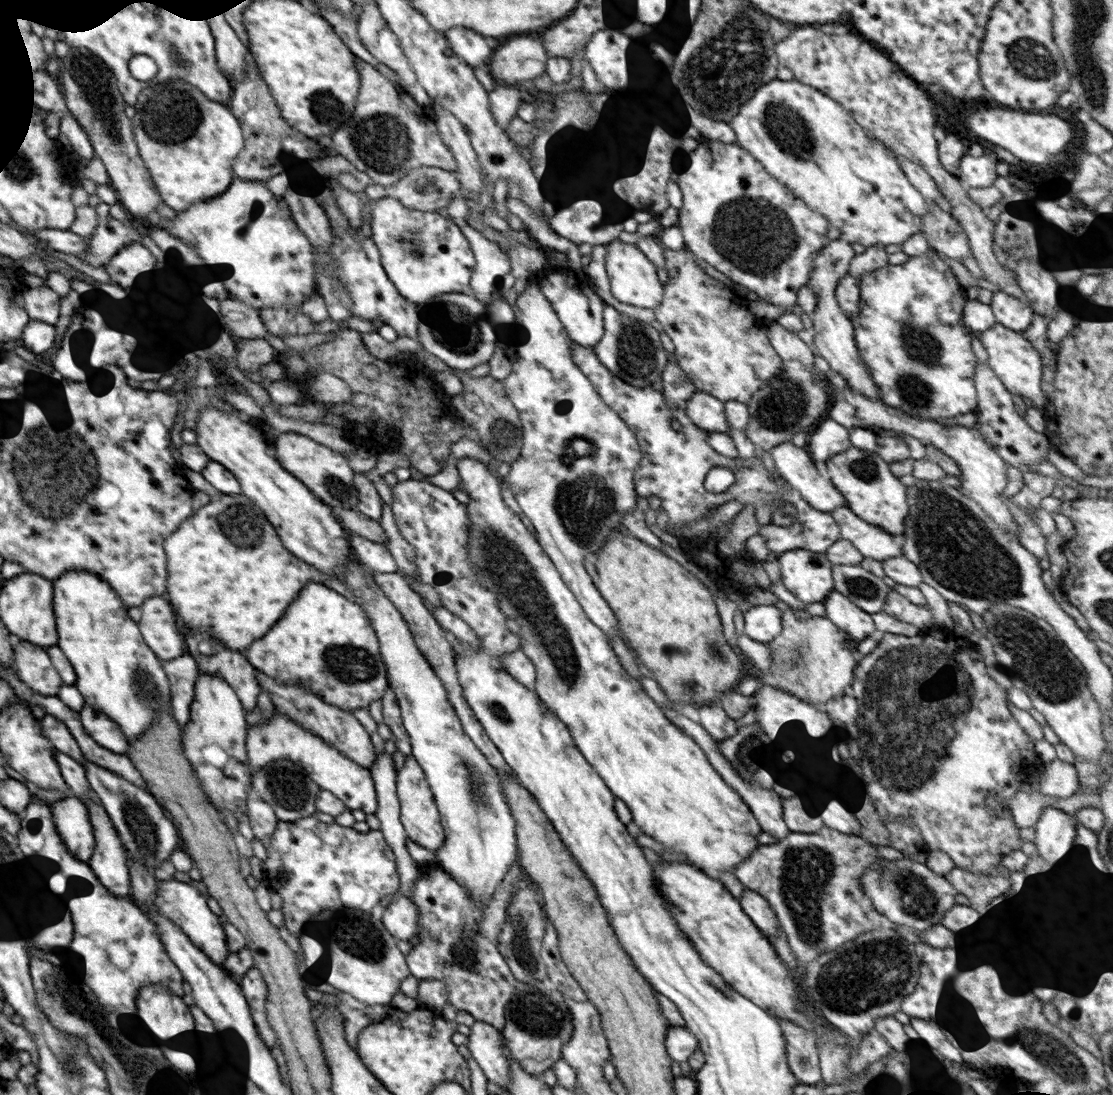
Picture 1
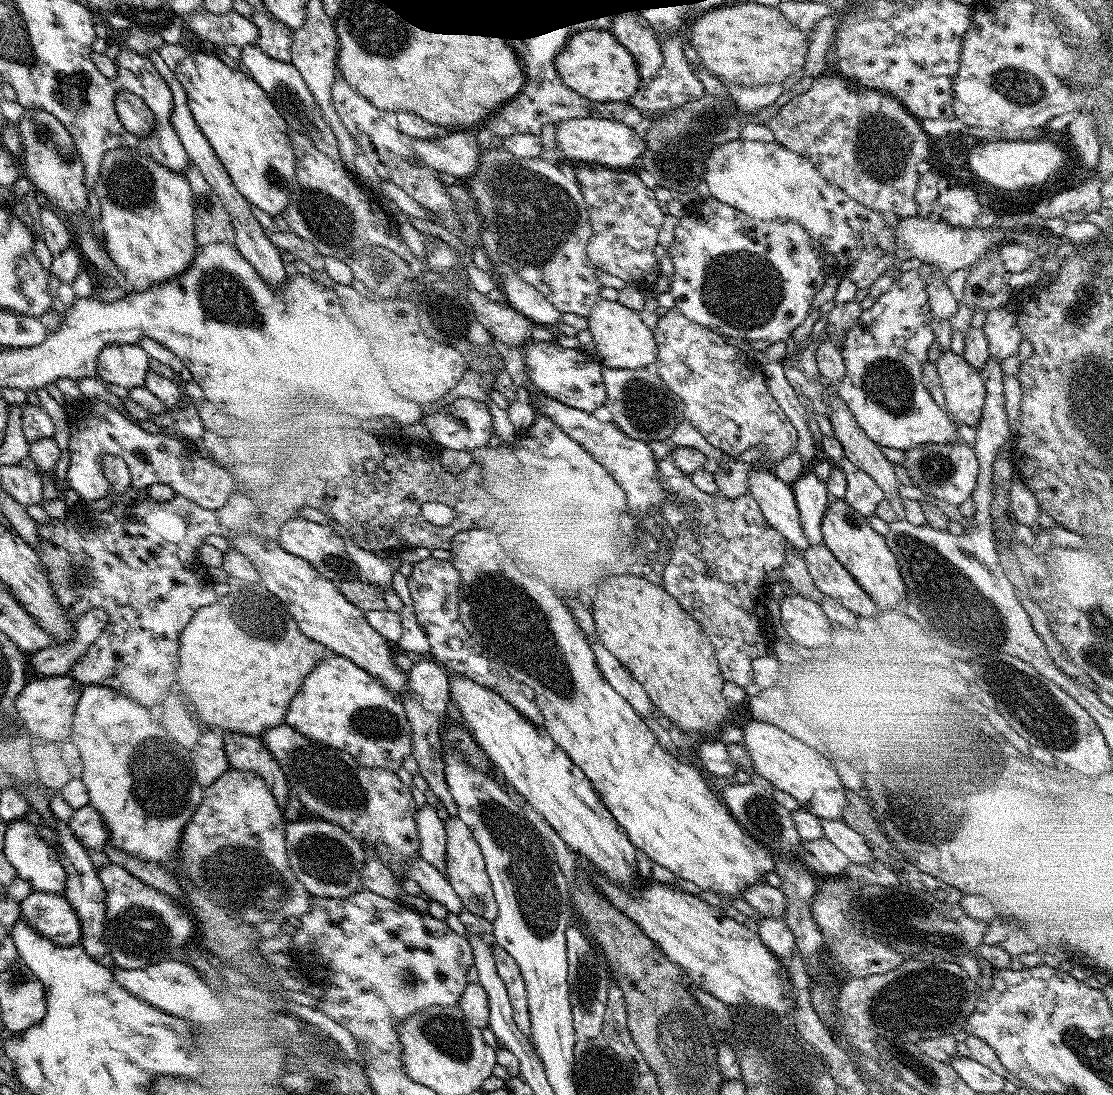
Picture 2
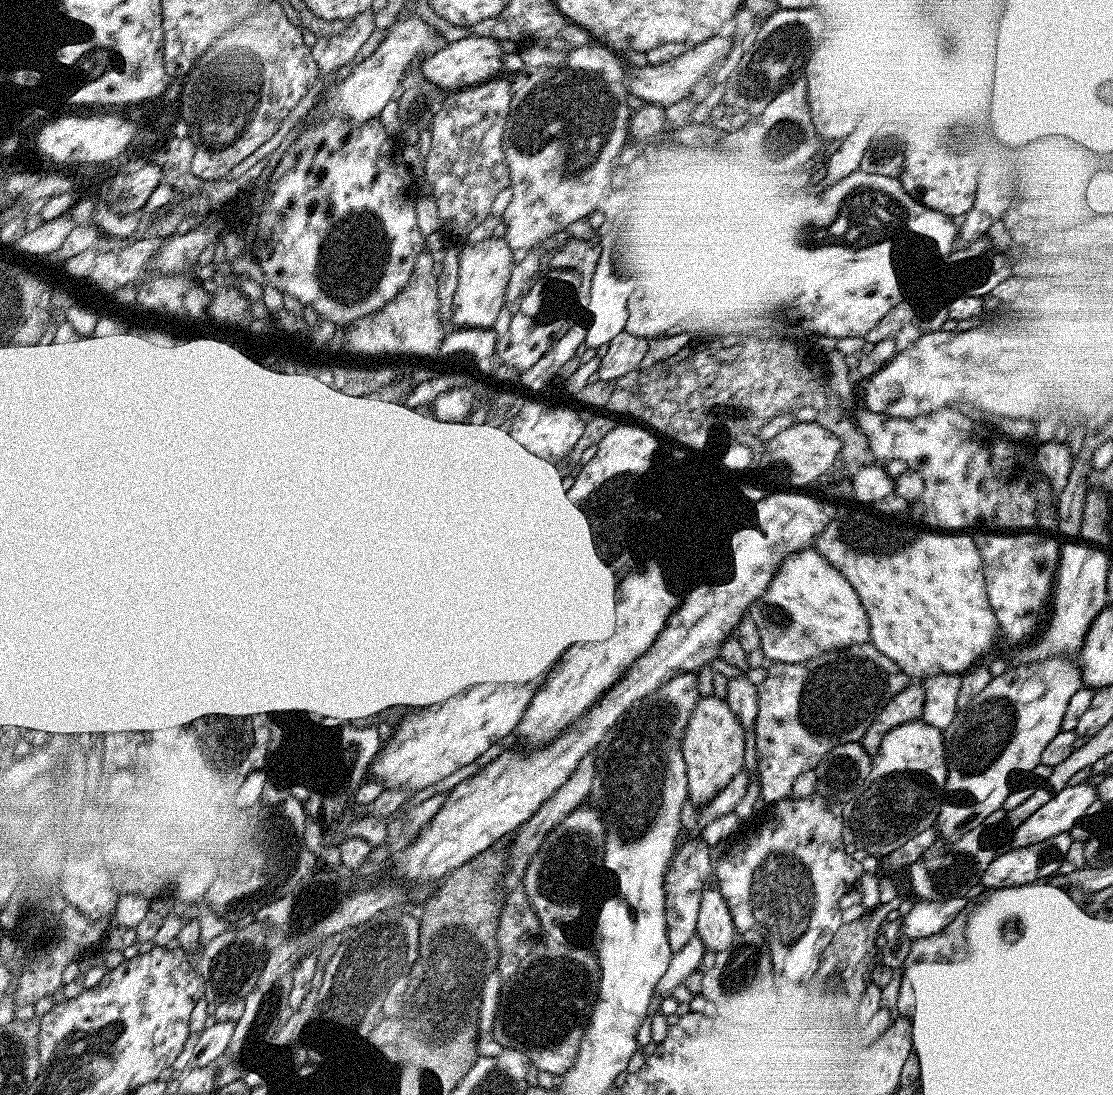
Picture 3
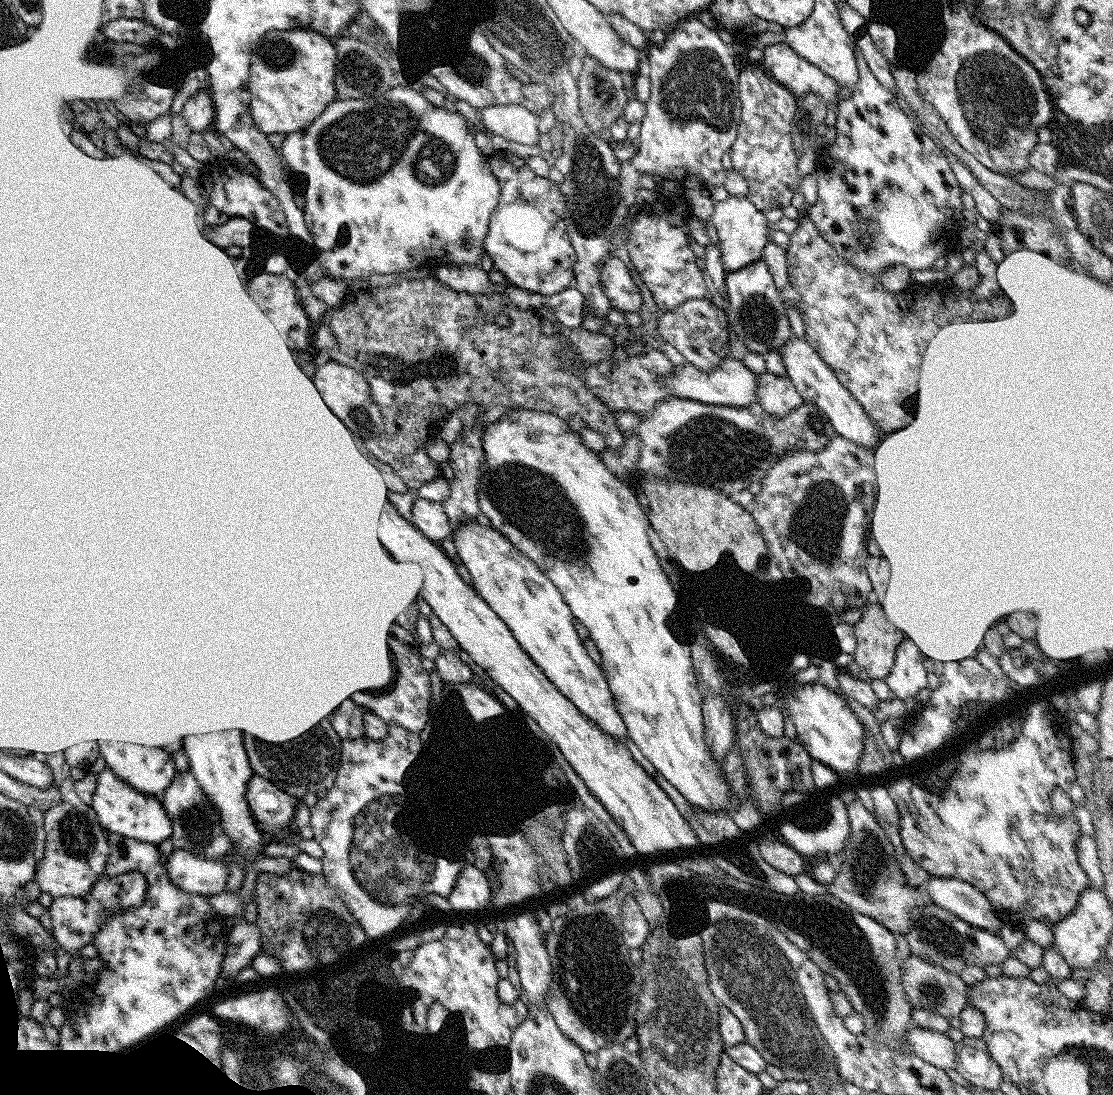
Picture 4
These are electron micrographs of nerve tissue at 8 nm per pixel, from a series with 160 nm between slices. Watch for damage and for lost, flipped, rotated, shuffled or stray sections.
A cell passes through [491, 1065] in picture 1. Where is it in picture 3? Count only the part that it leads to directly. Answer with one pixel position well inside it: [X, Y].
[682, 964]

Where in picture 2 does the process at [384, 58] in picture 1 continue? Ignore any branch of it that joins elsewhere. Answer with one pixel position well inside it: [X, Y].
[314, 56]

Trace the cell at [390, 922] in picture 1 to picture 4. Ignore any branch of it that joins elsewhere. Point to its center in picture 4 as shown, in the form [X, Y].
[473, 891]

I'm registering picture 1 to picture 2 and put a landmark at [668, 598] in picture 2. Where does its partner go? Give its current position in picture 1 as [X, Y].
[669, 553]

